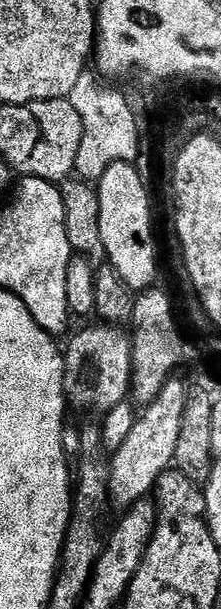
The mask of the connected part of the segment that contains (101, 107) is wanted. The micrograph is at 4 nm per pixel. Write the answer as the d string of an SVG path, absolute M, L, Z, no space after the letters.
M93 72L83 73L68 98L81 115L83 125L82 145L78 147L78 159L75 160L75 174L89 183L99 182L105 171L116 161L128 164L135 162L142 151L142 132L136 125L136 119L126 103L123 92L94 79L96 80L96 77Z

